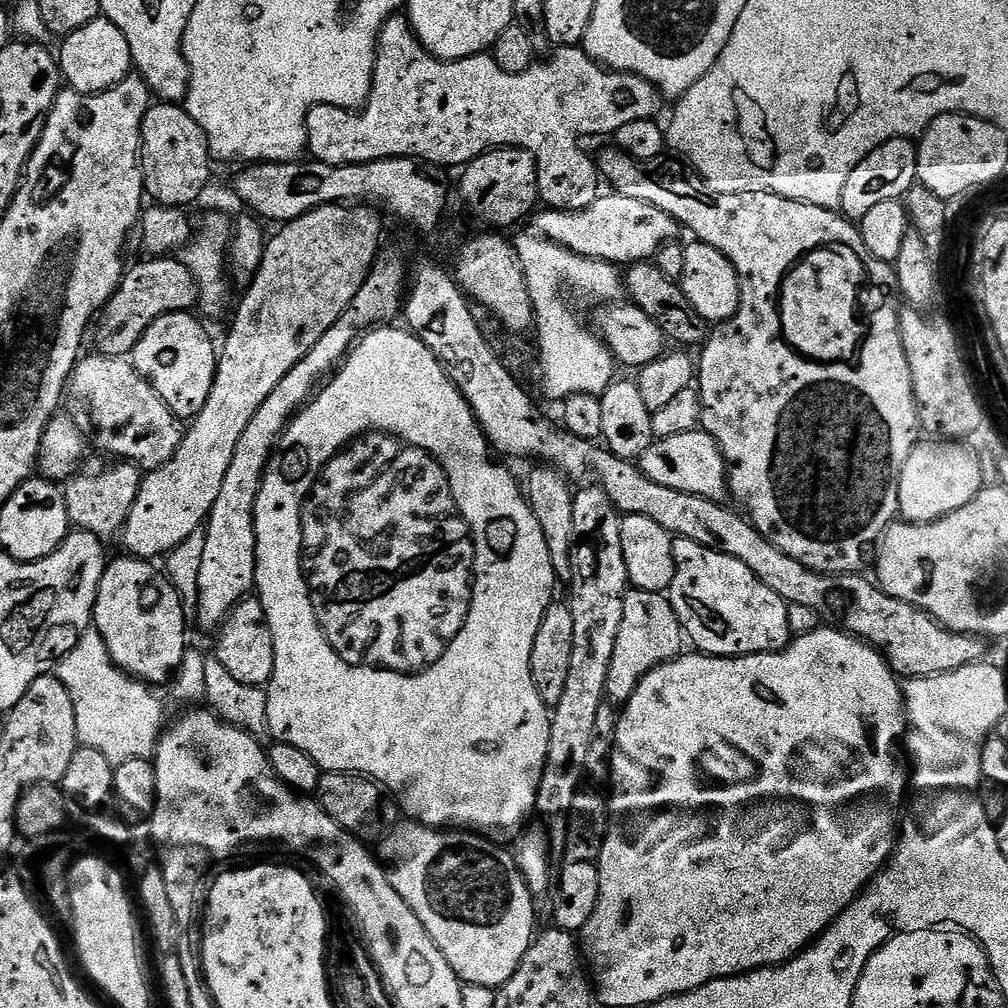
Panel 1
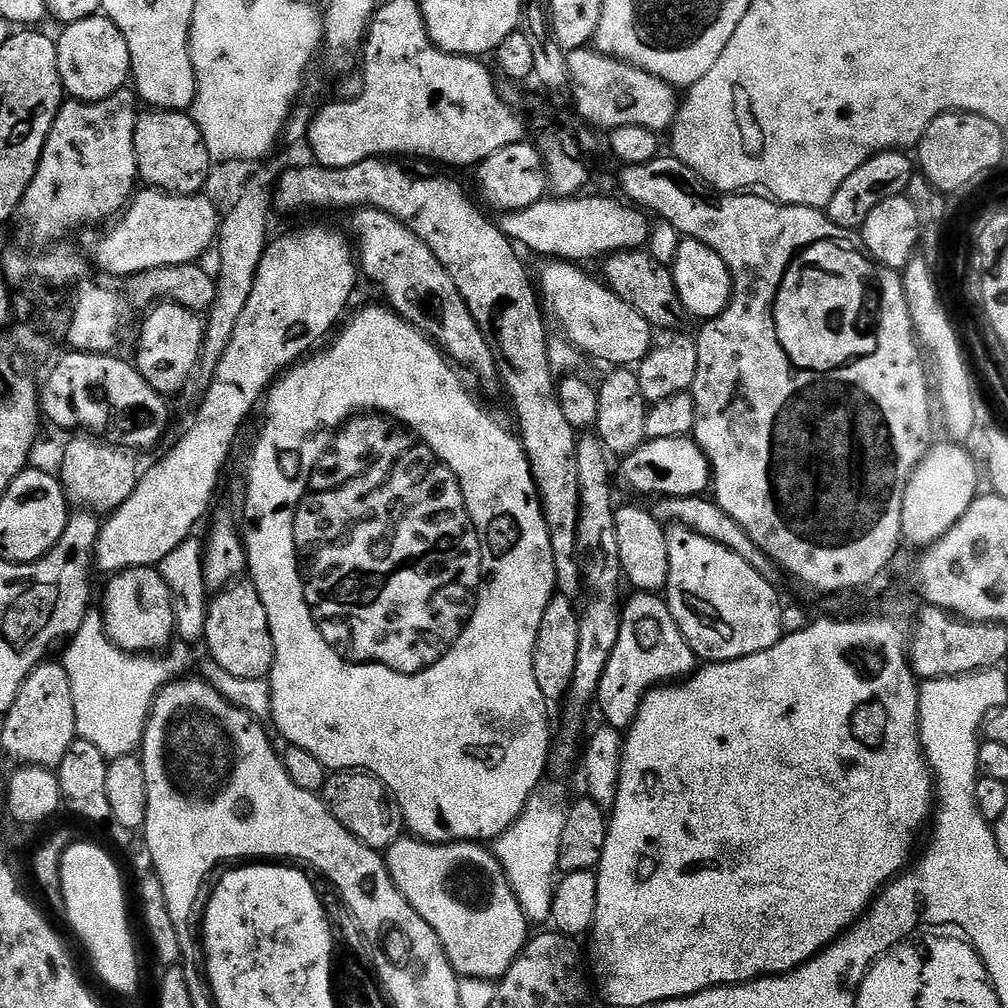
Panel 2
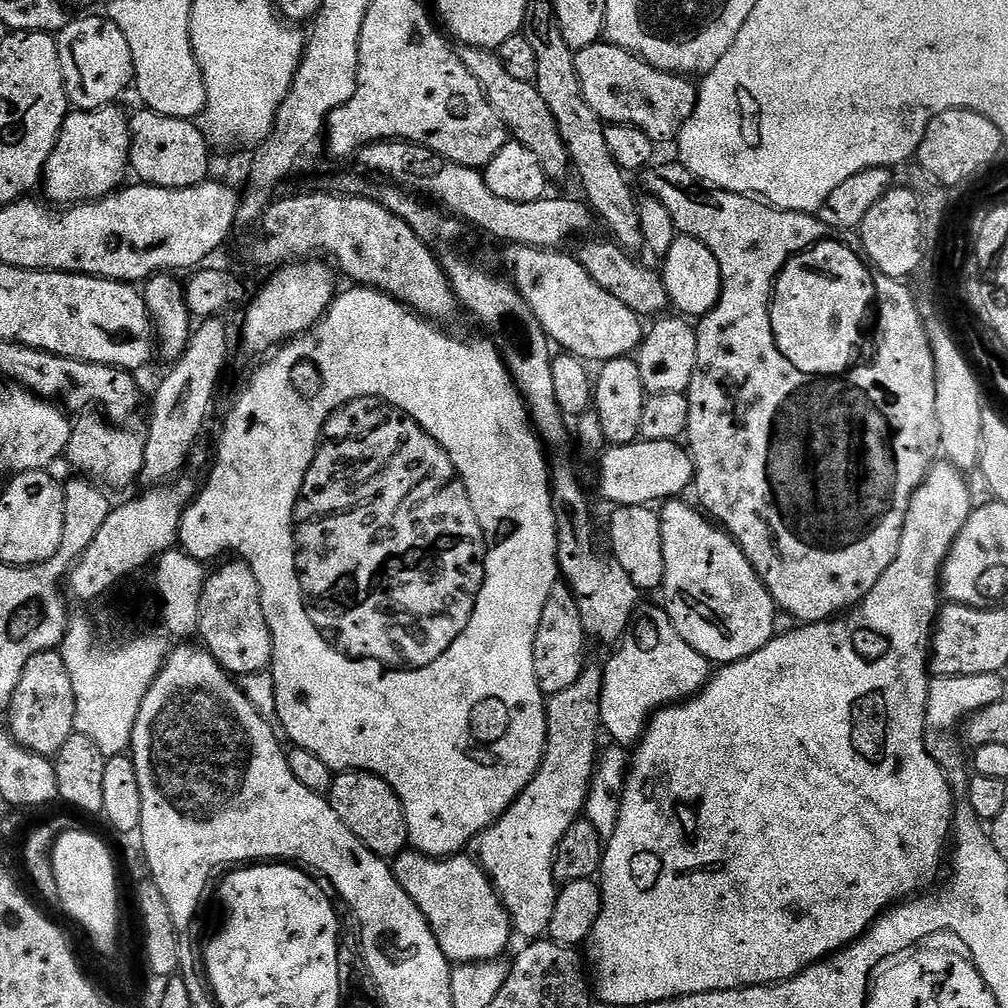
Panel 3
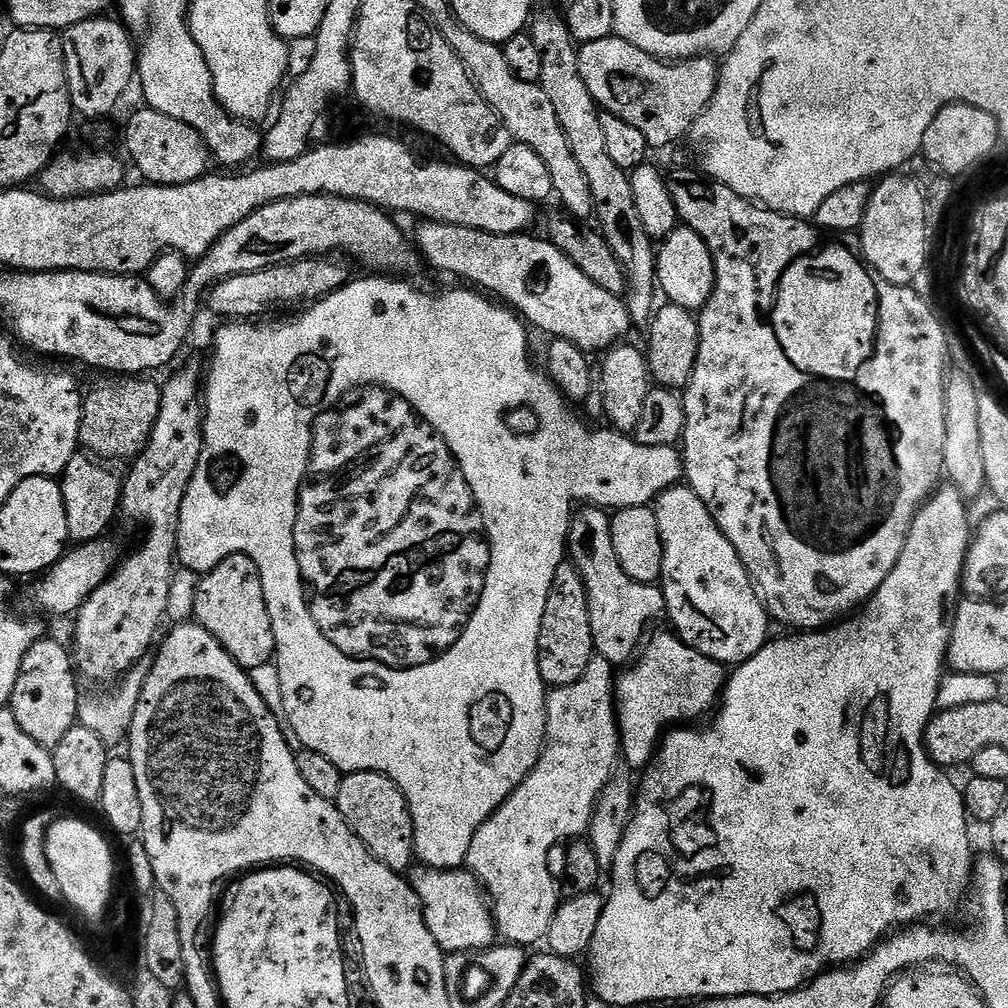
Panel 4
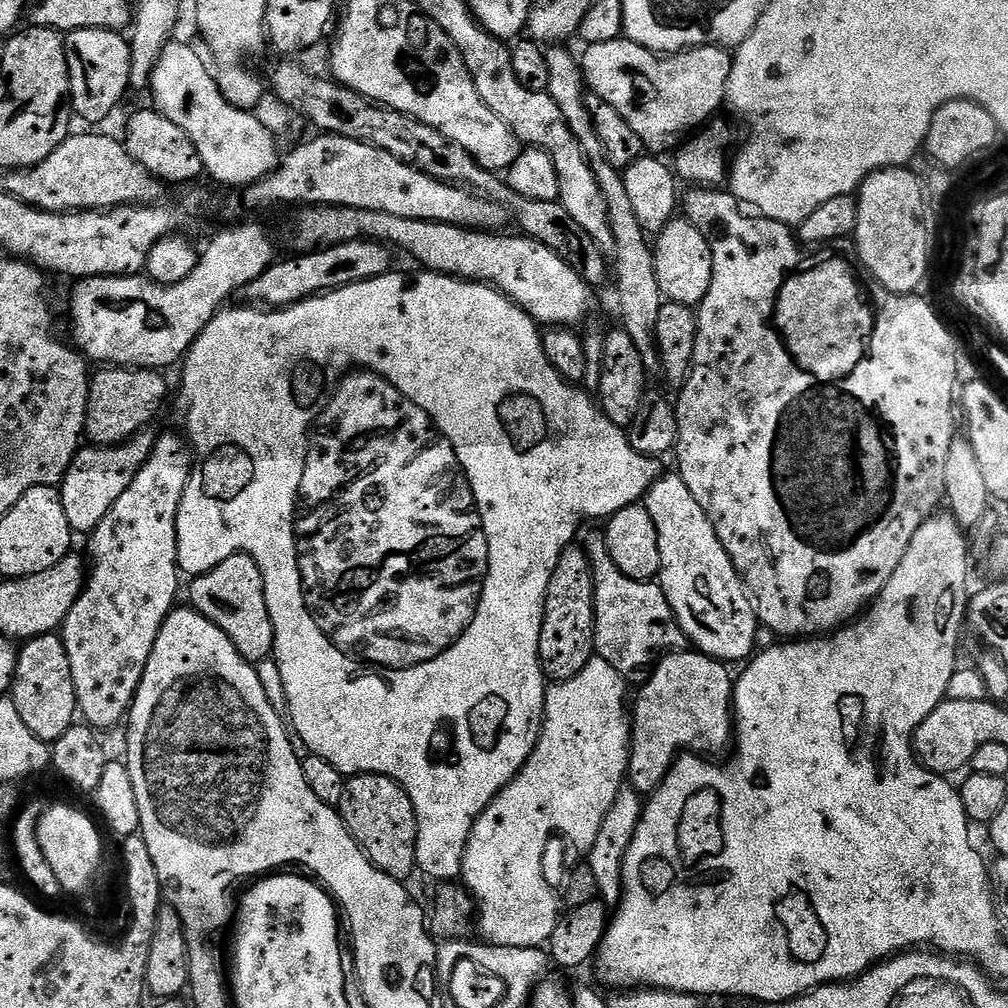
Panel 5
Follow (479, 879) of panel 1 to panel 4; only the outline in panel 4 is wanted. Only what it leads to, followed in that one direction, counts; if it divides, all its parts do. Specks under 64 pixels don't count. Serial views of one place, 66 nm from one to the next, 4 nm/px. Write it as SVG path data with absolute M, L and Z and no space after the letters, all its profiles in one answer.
M416 866L406 879L416 891L424 910L426 926L434 934L434 942L446 954L475 954L495 945L498 940L496 921L489 897L481 883L464 868L425 868Z

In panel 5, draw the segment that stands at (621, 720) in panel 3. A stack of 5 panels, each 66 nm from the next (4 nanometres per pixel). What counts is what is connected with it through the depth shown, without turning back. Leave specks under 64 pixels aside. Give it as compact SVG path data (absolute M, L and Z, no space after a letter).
M681 650L678 652L670 652L661 655L655 661L654 667L651 669L652 677L645 682L640 688L640 693L635 693L634 703L630 708L632 718L632 752L628 756L628 775L627 783L630 785L631 791L637 794L650 794L657 787L665 774L672 768L672 763L676 757L681 755L685 750L691 750L696 754L712 754L708 752L720 752L724 747L731 745L734 740L734 713L732 710L732 689L734 687L733 673L728 673L729 665L722 660L716 660L712 656L705 656L699 650Z

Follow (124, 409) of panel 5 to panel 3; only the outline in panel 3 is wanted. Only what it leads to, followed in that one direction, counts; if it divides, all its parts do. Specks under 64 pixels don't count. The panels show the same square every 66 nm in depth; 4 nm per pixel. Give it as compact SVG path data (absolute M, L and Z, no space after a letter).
M81 411L72 426L66 460L80 471L77 473L91 478L97 485L109 489L128 488L135 480L141 479L146 458L144 436L128 430L109 422L99 411Z

